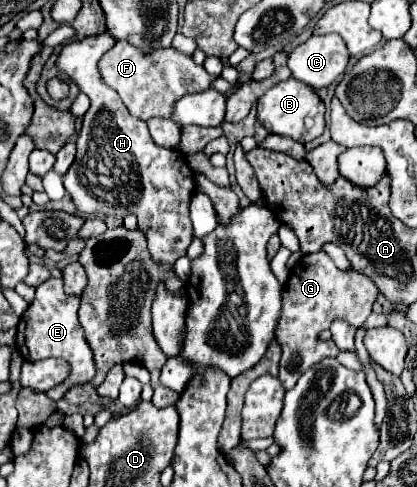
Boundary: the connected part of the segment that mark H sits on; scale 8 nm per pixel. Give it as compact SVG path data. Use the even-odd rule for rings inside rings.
M103 34L103 36L93 36L87 40L73 40L59 54L57 66L61 68L61 72L67 74L71 80L75 80L81 92L85 92L91 98L91 108L83 118L83 128L77 138L77 156L71 168L67 170L67 174L63 176L63 184L65 184L65 190L73 196L79 212L113 214L113 216L125 216L127 212L135 214L139 218L139 228L147 236L149 252L153 260L173 264L179 256L187 252L187 246L191 244L191 238L193 238L193 226L189 220L189 202L195 190L193 172L181 152L165 150L157 146L151 140L147 124L143 120L133 118L123 106L123 102L119 100L119 94L107 88L103 80L99 80L97 62L107 50L113 48L113 44L115 44L115 38L109 34Z

